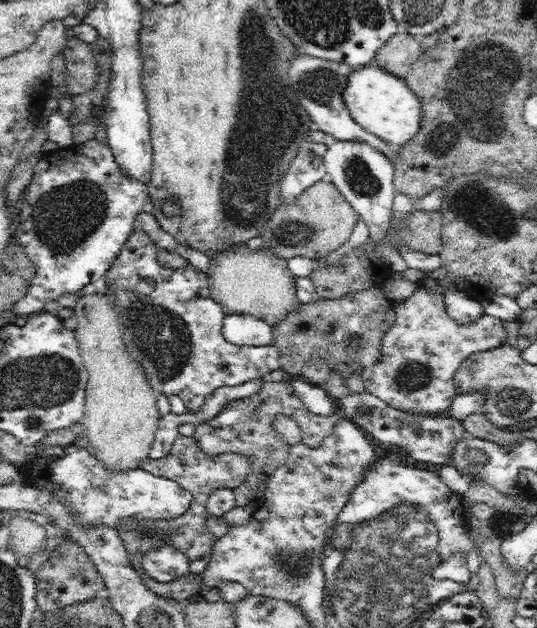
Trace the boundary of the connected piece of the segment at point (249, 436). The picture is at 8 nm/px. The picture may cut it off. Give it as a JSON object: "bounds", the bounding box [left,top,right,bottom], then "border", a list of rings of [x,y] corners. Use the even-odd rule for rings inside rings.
{"bounds":[193,378,342,506],"border":[[[267,378],[262,381],[262,387],[258,389],[258,393],[228,403],[214,419],[196,426],[193,438],[204,453],[217,458],[228,453],[240,453],[250,458],[250,475],[246,481],[242,481],[238,487],[233,489],[236,506],[248,505],[253,502],[262,503],[272,472],[287,460],[289,447],[277,436],[273,426],[278,414],[292,418],[294,424],[300,427],[300,440],[310,448],[318,447],[326,439],[326,436],[330,435],[342,416],[338,405],[332,409],[332,415],[312,413],[294,392],[290,379],[272,381]]]}

